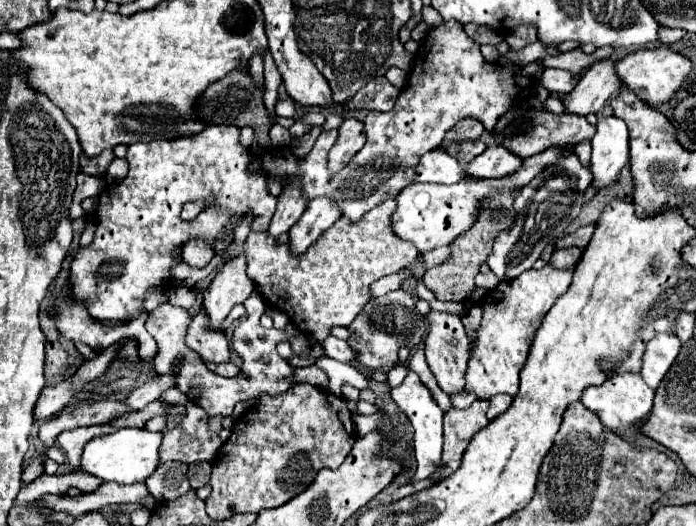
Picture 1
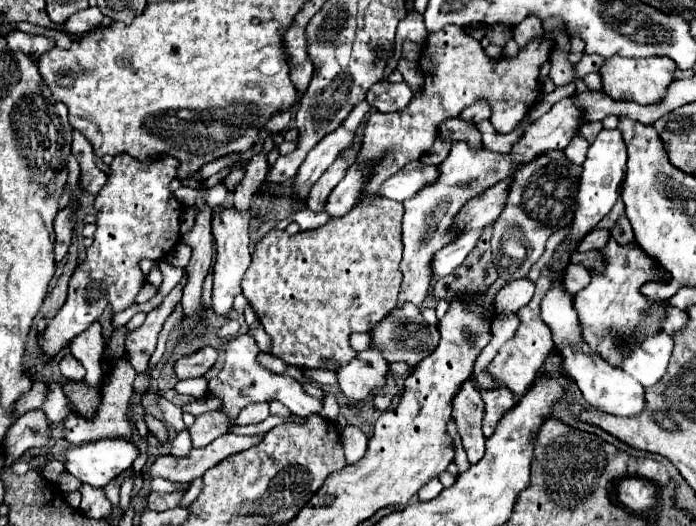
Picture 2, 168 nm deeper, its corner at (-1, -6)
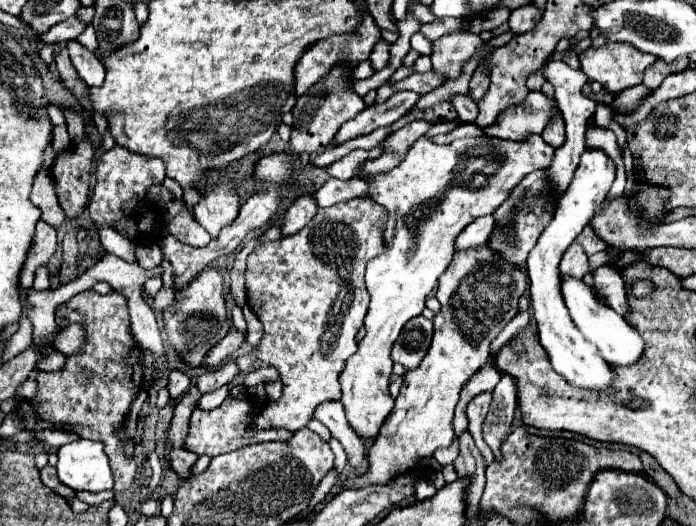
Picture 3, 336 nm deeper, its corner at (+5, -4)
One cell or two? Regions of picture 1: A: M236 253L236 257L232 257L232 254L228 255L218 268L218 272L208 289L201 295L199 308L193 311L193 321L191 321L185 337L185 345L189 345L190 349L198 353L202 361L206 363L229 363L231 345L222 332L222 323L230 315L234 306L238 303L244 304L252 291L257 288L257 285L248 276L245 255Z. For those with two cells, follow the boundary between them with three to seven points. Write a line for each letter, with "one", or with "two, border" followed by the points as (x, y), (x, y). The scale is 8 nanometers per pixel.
A: two, border (199, 307), (206, 318), (207, 325), (221, 332)

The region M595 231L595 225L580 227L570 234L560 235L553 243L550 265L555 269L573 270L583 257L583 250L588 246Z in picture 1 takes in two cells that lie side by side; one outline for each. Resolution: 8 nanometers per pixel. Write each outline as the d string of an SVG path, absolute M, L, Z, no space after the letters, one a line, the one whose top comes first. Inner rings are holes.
M595 225L580 227L570 234L560 235L553 243L553 249L567 249L568 247L586 248L595 231Z
M568 247L567 249L552 249L552 255L549 260L550 265L555 269L573 270L580 263L583 257L583 249L580 247Z

